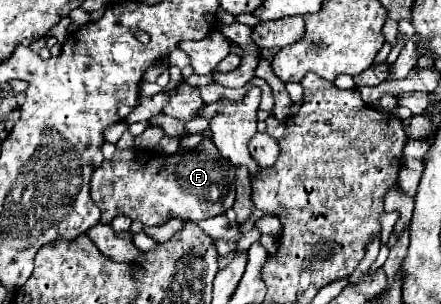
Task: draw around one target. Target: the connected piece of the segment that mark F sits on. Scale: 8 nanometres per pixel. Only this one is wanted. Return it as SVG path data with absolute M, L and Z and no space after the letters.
M202 141L192 151L178 151L164 165L158 157L112 159L92 173L90 181L92 201L102 211L102 223L110 223L116 215L128 215L144 225L164 225L170 219L208 219L224 215L236 197L234 169L218 153L212 141Z

